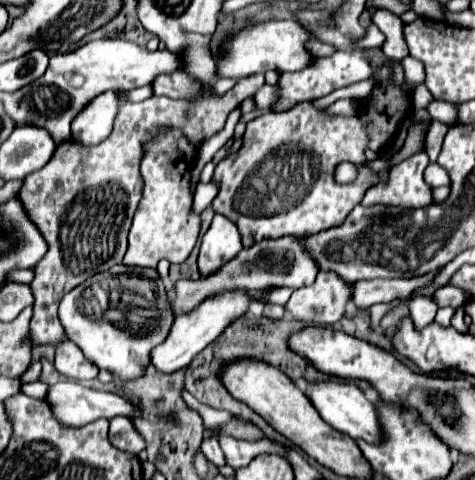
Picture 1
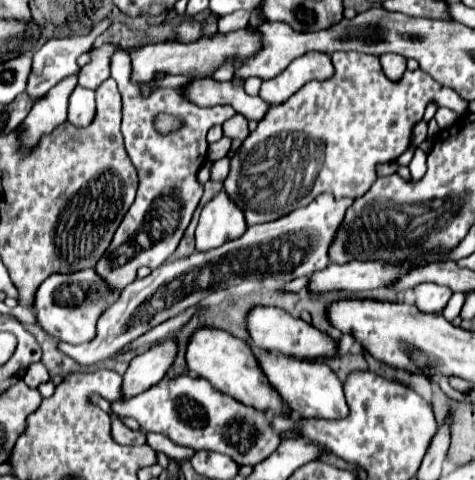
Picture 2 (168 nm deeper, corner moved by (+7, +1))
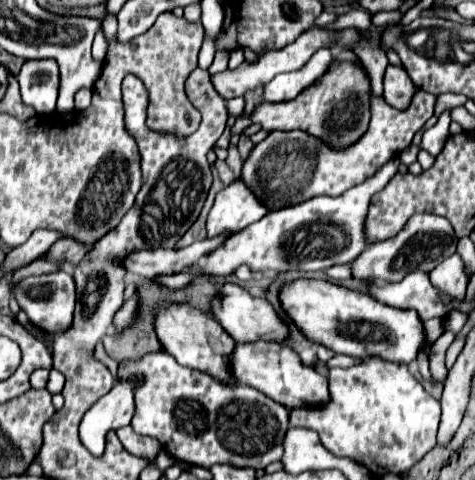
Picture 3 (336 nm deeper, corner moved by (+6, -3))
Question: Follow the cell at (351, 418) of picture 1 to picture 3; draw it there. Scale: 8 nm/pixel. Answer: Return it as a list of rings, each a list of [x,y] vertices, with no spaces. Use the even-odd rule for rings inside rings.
[[[258,340],[254,344],[234,344],[234,350],[228,358],[228,370],[234,380],[240,384],[248,384],[252,388],[258,388],[272,400],[278,400],[288,410],[300,408],[300,406],[318,406],[328,402],[328,378],[320,376],[308,366],[302,366],[300,356],[278,342],[266,342]]]

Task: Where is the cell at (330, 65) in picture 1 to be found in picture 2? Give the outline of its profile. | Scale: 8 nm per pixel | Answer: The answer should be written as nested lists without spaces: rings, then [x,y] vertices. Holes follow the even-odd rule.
[[[309,52],[297,60],[293,60],[285,72],[275,76],[273,80],[263,80],[259,96],[269,106],[285,102],[289,96],[293,96],[305,82],[309,80],[329,80],[333,76],[333,62],[329,54],[321,52]]]

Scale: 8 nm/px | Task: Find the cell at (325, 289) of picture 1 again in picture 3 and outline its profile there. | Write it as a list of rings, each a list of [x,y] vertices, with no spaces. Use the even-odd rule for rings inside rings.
[[[416,214],[408,220],[402,234],[394,236],[394,240],[384,240],[382,244],[368,246],[362,256],[352,262],[352,276],[354,278],[378,278],[386,282],[398,282],[408,272],[420,270],[434,270],[446,256],[456,252],[456,240],[450,238],[450,224],[444,222],[442,216],[436,214]]]

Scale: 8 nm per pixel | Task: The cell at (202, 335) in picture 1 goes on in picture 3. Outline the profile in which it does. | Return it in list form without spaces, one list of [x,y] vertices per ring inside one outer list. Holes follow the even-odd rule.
[[[140,376],[130,382],[116,382],[114,388],[102,396],[80,422],[80,442],[92,456],[102,456],[106,446],[106,434],[128,426],[134,414],[134,386],[140,384]]]

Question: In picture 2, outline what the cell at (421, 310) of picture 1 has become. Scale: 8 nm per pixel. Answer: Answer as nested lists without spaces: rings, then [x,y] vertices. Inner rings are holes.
[[[419,284],[413,288],[415,306],[421,312],[441,312],[451,298],[451,290],[437,284]]]

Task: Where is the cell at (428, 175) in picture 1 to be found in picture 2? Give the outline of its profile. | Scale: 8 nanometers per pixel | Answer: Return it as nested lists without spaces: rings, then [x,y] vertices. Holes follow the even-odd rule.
[[[421,148],[415,150],[415,156],[409,164],[409,170],[411,170],[413,180],[421,180],[425,176],[425,172],[427,172],[427,154]]]

